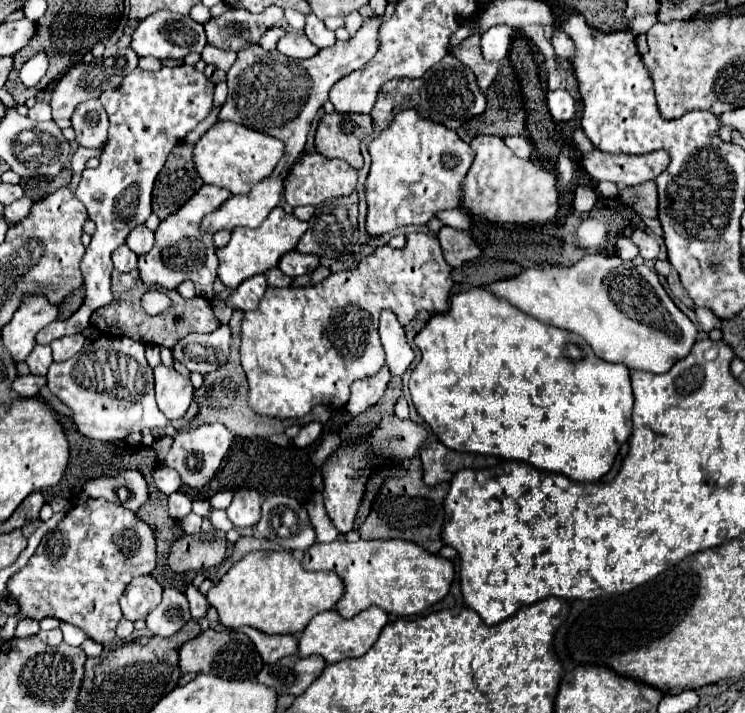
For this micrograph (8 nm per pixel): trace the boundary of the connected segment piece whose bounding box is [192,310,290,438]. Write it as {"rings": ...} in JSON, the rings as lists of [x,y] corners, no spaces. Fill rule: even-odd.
{"rings":[[[234,310],[230,318],[230,328],[232,328],[232,352],[230,352],[230,362],[224,368],[218,368],[214,372],[208,372],[204,376],[204,382],[200,388],[194,390],[194,402],[198,404],[198,414],[192,420],[192,426],[202,426],[202,424],[212,424],[220,422],[224,424],[234,436],[240,438],[268,438],[276,432],[282,432],[290,422],[288,420],[270,420],[266,416],[258,416],[250,412],[246,404],[246,374],[240,366],[240,322],[242,322],[244,312]]]}

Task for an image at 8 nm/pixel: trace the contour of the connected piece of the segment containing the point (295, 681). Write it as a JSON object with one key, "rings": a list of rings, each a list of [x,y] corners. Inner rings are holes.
{"rings":[[[296,654],[278,660],[276,664],[264,666],[258,674],[258,682],[276,690],[276,694],[300,696],[324,670],[326,662],[322,656],[300,658]]]}

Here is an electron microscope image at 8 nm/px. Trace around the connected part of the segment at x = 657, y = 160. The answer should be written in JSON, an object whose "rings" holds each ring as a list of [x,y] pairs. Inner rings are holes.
{"rings":[[[594,150],[584,156],[584,168],[592,178],[616,182],[620,188],[656,180],[668,168],[668,164],[670,156],[664,150],[642,156],[608,156],[602,150]]]}

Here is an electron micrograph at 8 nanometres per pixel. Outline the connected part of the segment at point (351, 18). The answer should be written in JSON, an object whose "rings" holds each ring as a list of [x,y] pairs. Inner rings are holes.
{"rings":[[[358,11],[351,12],[344,18],[345,28],[353,36],[363,24],[363,18]]]}

